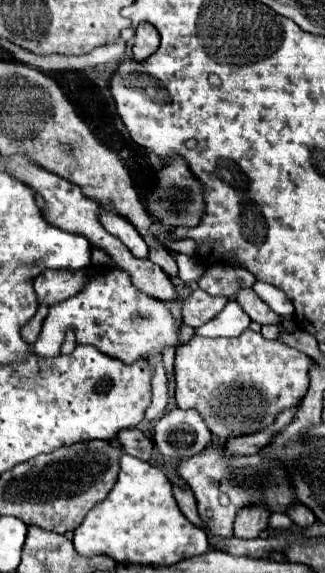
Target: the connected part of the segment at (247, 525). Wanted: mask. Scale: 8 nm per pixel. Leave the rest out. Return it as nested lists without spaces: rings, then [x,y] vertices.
[[[246,506],[238,510],[236,522],[234,522],[234,536],[236,538],[258,538],[258,534],[262,530],[268,528],[268,520],[270,520],[270,510],[266,506]]]

